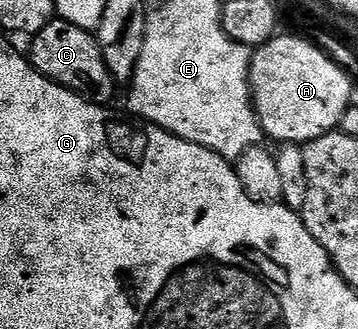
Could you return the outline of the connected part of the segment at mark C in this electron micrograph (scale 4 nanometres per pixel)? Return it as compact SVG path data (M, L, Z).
M54 18L32 37L30 44L33 45L27 51L28 59L47 79L70 88L72 92L92 100L98 106L110 103L108 100L113 96L115 81L111 70L107 70L105 55L101 52L101 45L97 43L94 33L66 20Z

